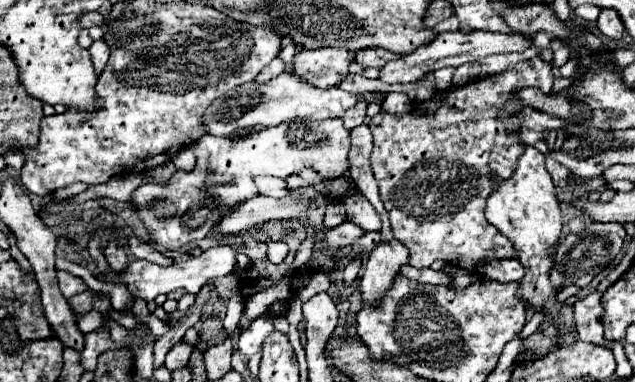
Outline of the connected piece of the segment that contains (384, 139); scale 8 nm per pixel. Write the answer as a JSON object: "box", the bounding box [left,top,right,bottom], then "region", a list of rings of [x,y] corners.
{"box":[371,57,553,271],"region":[[[535,57],[531,61],[521,61],[499,75],[489,75],[475,83],[467,83],[449,93],[433,115],[419,115],[411,111],[403,117],[397,117],[381,111],[371,119],[371,167],[379,183],[381,201],[391,219],[393,235],[409,249],[409,265],[431,267],[435,261],[445,261],[465,271],[477,271],[485,265],[487,259],[517,257],[517,249],[511,245],[511,241],[501,235],[497,227],[487,223],[483,209],[487,195],[491,193],[489,175],[497,173],[503,179],[511,177],[517,165],[517,157],[525,151],[519,141],[513,141],[509,135],[505,135],[505,127],[497,121],[497,113],[501,109],[509,113],[523,109],[521,101],[515,101],[515,97],[511,97],[511,93],[521,87],[539,87],[543,93],[549,93],[553,87],[551,65]]]}

